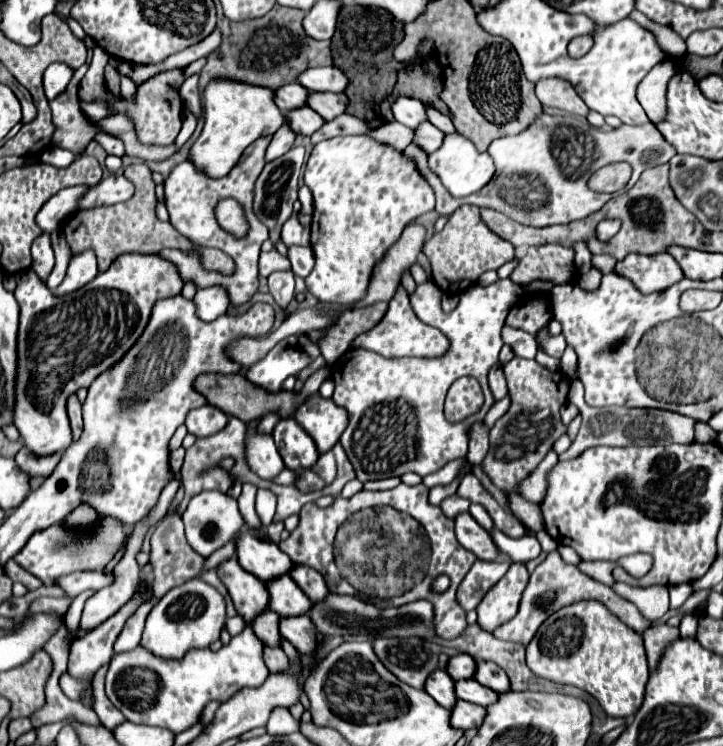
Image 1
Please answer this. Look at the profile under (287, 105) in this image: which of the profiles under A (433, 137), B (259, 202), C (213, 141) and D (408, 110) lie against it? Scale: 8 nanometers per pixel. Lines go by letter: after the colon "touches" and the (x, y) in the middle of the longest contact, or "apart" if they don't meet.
A: apart
B: apart
C: touches (276, 103)
D: apart

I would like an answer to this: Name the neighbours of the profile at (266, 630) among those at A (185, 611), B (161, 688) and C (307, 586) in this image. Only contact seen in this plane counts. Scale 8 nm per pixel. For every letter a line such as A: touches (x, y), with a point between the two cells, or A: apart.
A: apart
B: touches (257, 636)
C: apart

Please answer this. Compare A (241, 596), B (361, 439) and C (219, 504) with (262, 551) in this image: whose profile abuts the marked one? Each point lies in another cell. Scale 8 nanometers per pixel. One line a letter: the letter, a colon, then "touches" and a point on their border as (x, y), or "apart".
A: touches (249, 572)
B: apart
C: touches (239, 533)

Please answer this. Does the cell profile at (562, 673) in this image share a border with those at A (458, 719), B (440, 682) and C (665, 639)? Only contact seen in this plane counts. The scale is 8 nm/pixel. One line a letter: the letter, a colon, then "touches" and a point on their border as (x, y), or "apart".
A: apart
B: apart
C: touches (645, 653)

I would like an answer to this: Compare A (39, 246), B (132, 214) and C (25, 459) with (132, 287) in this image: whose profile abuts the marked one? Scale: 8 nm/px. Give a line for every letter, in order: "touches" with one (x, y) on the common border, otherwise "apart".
A: touches (37, 275)
B: touches (125, 253)
C: touches (37, 455)

